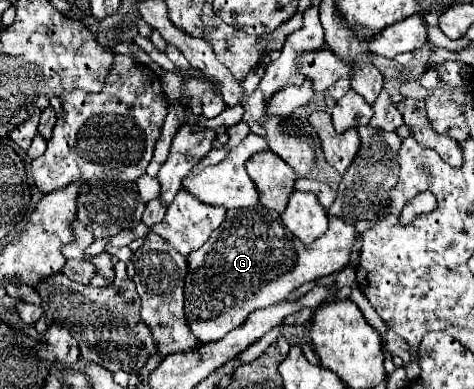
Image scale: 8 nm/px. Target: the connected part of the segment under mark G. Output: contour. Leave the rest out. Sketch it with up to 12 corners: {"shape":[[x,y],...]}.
{"shape":[[264,205],[188,257],[200,345],[350,265],[354,225],[302,245]]}

